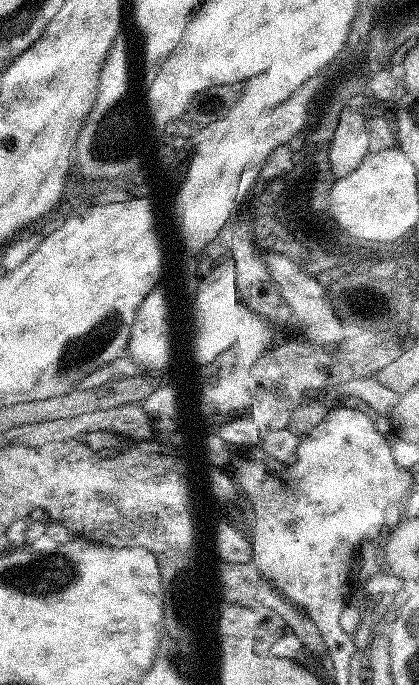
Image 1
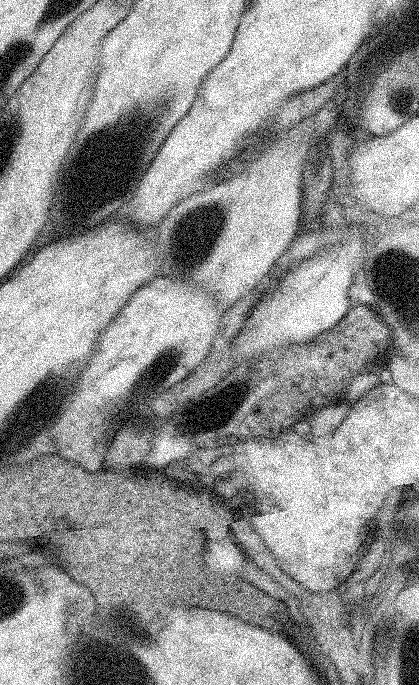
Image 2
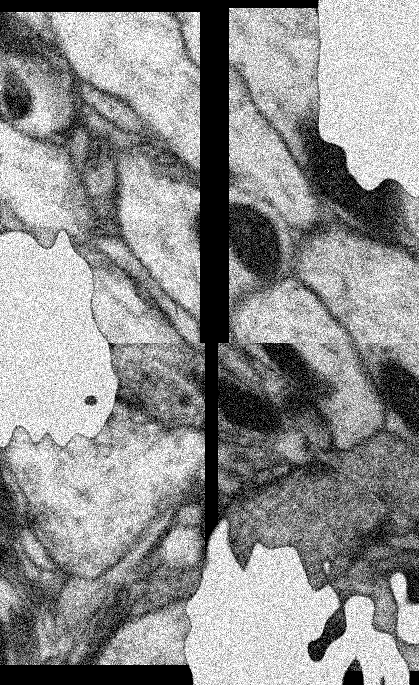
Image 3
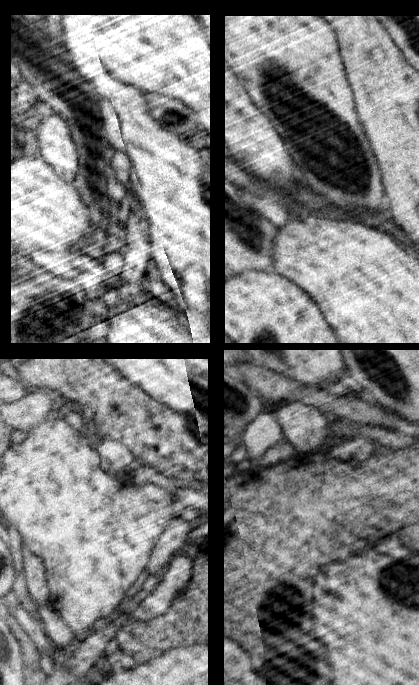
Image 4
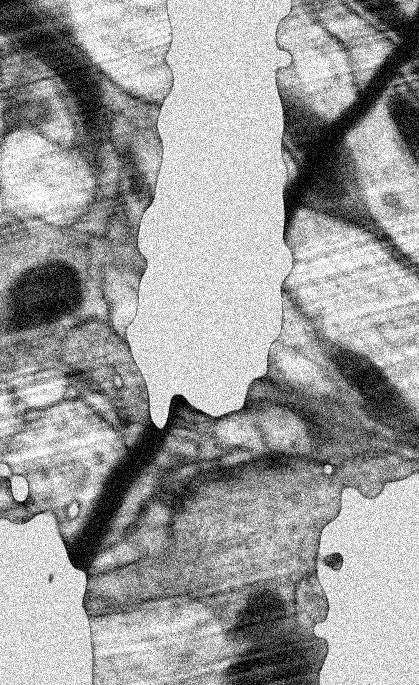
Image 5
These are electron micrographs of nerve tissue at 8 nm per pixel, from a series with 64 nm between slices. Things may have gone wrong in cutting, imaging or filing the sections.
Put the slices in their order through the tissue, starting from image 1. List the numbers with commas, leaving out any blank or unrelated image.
1, 4, 5, 2, 3

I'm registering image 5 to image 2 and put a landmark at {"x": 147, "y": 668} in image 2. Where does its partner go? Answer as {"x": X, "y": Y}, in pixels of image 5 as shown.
{"x": 240, "y": 658}

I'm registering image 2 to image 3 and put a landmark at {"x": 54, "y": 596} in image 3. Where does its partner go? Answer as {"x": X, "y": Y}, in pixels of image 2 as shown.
{"x": 350, "y": 609}

